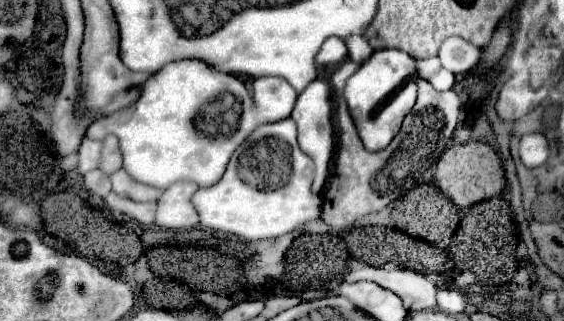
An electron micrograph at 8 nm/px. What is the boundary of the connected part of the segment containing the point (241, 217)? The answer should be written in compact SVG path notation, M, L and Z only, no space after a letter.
M295 121L259 125L233 153L219 183L199 189L193 205L199 213L201 229L227 231L247 241L281 237L303 227L321 215L323 199L311 193L313 161L297 145Z

